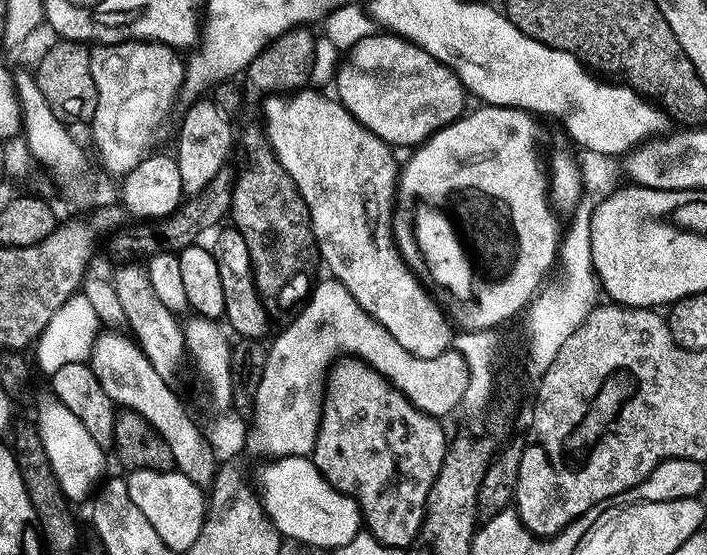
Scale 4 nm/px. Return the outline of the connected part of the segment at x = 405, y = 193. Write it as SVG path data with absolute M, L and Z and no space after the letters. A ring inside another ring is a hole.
M480 106L477 112L469 111L467 114L447 124L445 128L439 128L432 133L423 144L415 149L416 152L408 161L403 161L398 172L396 182L396 195L394 197L394 216L397 221L408 224L412 231L412 240L420 251L420 260L428 271L428 276L448 295L449 304L446 304L451 319L461 329L470 332L482 332L485 329L499 329L503 320L516 316L525 311L532 303L537 292L545 283L548 271L553 271L558 260L560 241L562 239L561 217L558 215L549 200L549 177L546 175L545 165L540 165L540 152L536 149L536 124L533 113L524 111L523 108L493 108L491 106Z

